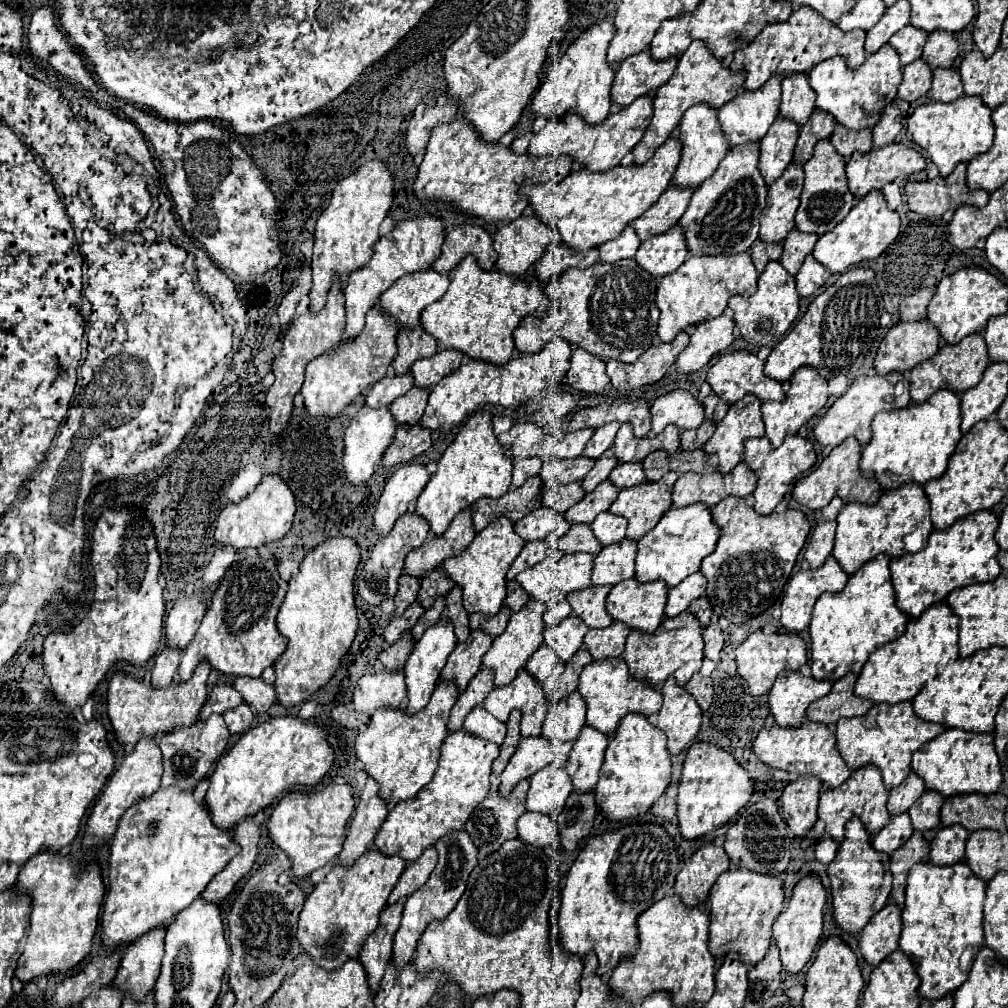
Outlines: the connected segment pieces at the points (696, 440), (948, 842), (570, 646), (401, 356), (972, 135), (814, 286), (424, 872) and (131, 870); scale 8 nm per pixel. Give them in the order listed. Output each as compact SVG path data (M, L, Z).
M704 420L704 424L700 424L700 428L692 428L692 430L684 430L682 432L682 450L694 450L694 448L702 448L706 444L706 440L712 436L716 428L714 420Z
M960 824L944 826L936 832L930 848L930 860L934 864L956 864L964 860L964 846L968 840L968 830Z
M568 616L560 624L546 630L546 644L556 652L562 662L568 662L576 650L582 646L582 638L588 632L588 626L578 616Z
M416 326L412 332L398 332L398 354L392 362L396 374L404 374L418 358L432 356L438 350L438 342L434 336L428 336L424 328Z
M962 96L948 104L920 104L908 118L908 132L922 150L928 150L932 162L940 170L940 176L948 176L958 162L968 162L972 156L986 152L992 146L994 124L990 114L992 110L980 100L980 96Z
M808 254L800 272L796 274L798 294L800 296L810 296L810 294L818 292L826 282L826 272L828 272L828 268L820 266L820 262L812 260L812 254Z
M430 846L422 852L420 858L416 858L414 862L410 862L406 866L406 870L402 872L400 880L396 882L390 898L388 898L388 904L394 904L398 898L402 896L410 896L414 890L418 890L430 876L430 872L434 870L436 866L436 860L438 860L438 854L436 854L436 848Z
M158 788L148 800L132 804L120 818L110 844L110 882L102 914L106 950L130 944L156 926L168 926L174 914L200 896L208 882L240 852L232 832L216 828L208 806L194 800L194 790Z

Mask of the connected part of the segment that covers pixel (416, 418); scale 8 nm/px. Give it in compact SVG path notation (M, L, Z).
M414 386L404 396L398 396L390 404L390 412L392 412L394 420L398 424L418 424L424 414L424 408L426 408L428 394L430 394L430 388L416 388Z

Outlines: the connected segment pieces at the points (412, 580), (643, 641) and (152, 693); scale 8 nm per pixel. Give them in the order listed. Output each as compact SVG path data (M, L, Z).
M408 574L400 576L400 588L398 588L396 596L394 596L394 600L396 600L396 616L400 616L416 600L418 590L420 590L420 578L408 576Z
M686 610L680 616L674 618L664 618L662 624L652 632L652 634L644 634L642 630L632 630L628 634L628 642L626 642L626 650L624 650L624 660L632 672L632 676L646 680L652 686L664 684L668 676L674 676L676 682L680 686L684 686L694 672L700 670L702 666L702 628L700 628L700 620Z
M202 660L194 670L192 678L186 682L172 682L168 688L152 688L150 682L132 678L128 672L118 670L110 678L108 686L108 716L112 728L122 744L136 744L140 738L156 738L160 732L168 732L182 724L192 724L198 720L198 712L206 702L210 664Z

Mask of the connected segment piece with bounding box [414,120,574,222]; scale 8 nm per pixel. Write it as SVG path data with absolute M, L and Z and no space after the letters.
M452 120L452 124L440 124L432 130L414 190L420 200L440 198L486 222L502 222L518 218L528 206L528 198L520 196L518 190L526 178L532 178L534 182L562 180L570 174L572 166L568 156L536 158L528 156L528 152L516 154L510 146L500 142L484 142L472 124L466 120Z

